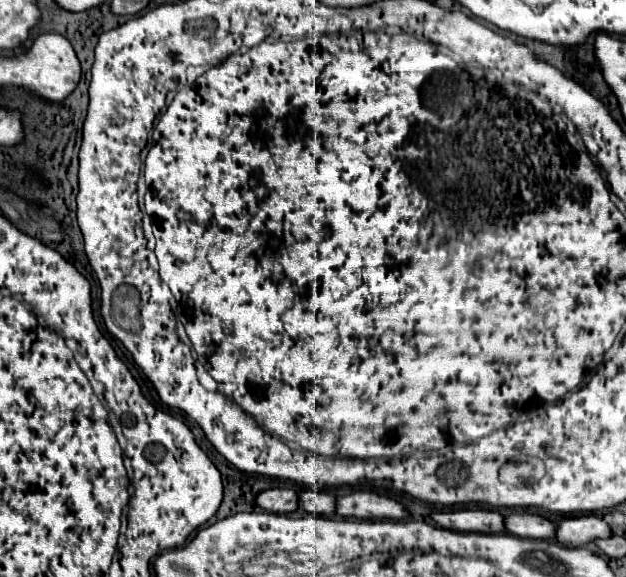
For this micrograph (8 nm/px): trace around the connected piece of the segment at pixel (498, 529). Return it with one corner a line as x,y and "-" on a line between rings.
459,509
459,511
435,511
431,513
437,525
453,531
479,531
479,533
503,533
503,515
491,509

